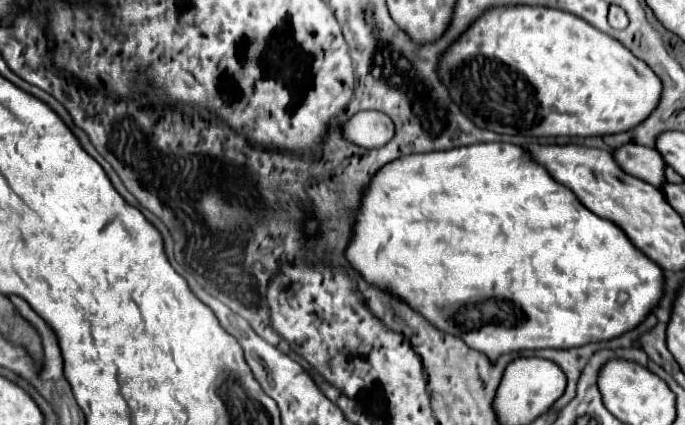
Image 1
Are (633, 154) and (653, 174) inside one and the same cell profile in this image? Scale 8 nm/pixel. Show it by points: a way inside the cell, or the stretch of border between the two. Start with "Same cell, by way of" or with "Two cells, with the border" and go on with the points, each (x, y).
Same cell, by way of (646, 159)

